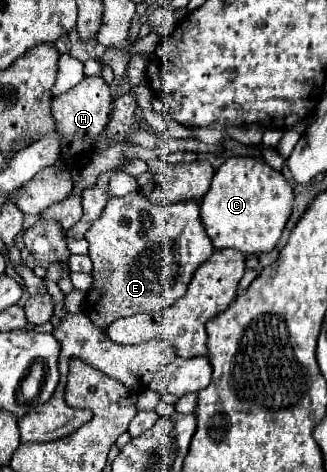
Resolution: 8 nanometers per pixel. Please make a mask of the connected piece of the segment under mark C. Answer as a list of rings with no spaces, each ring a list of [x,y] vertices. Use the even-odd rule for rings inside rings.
[[[232,157],[214,173],[212,187],[200,201],[200,219],[216,249],[236,249],[244,255],[260,255],[276,249],[292,213],[294,193],[282,173],[260,159]]]

